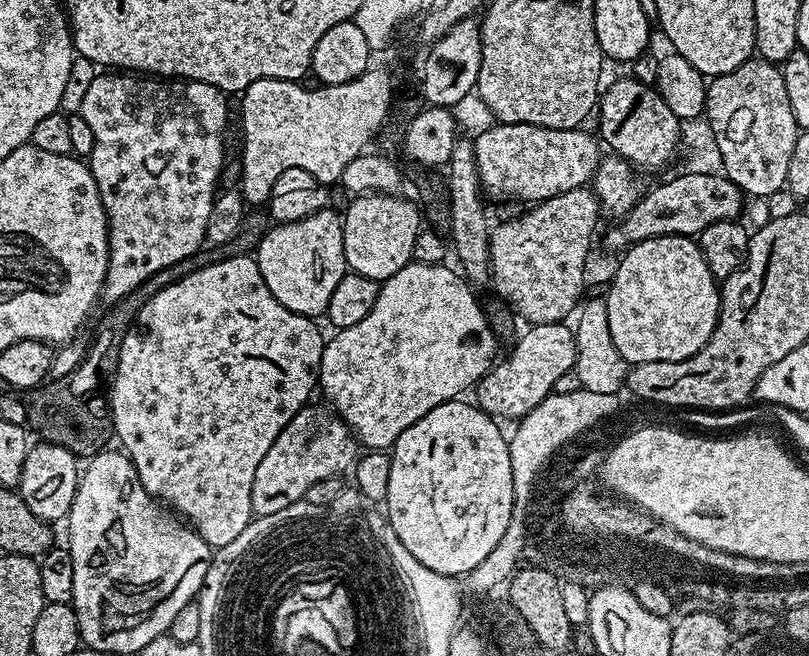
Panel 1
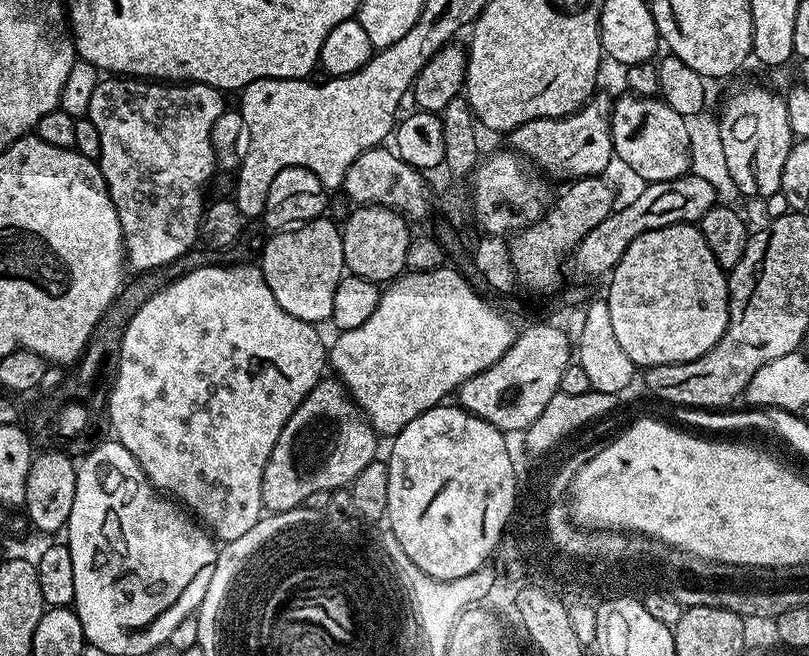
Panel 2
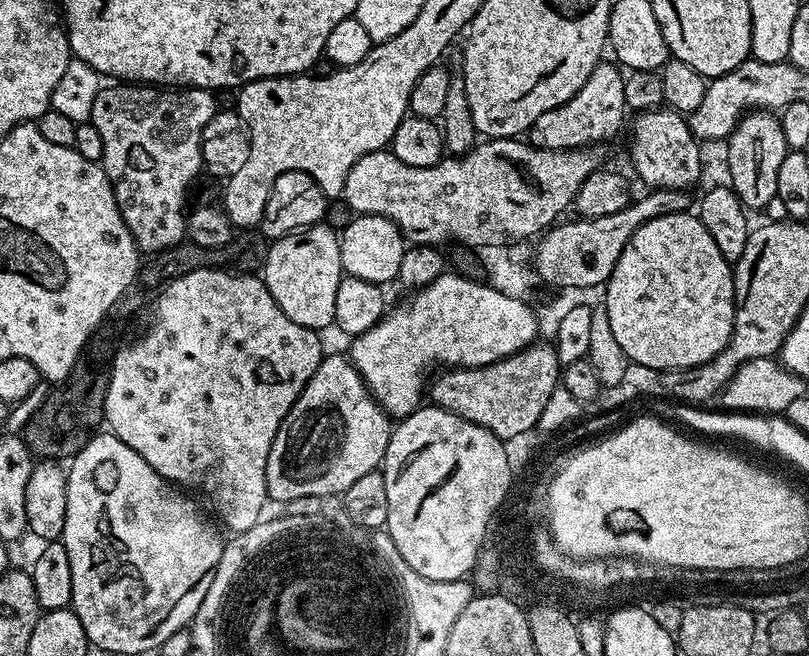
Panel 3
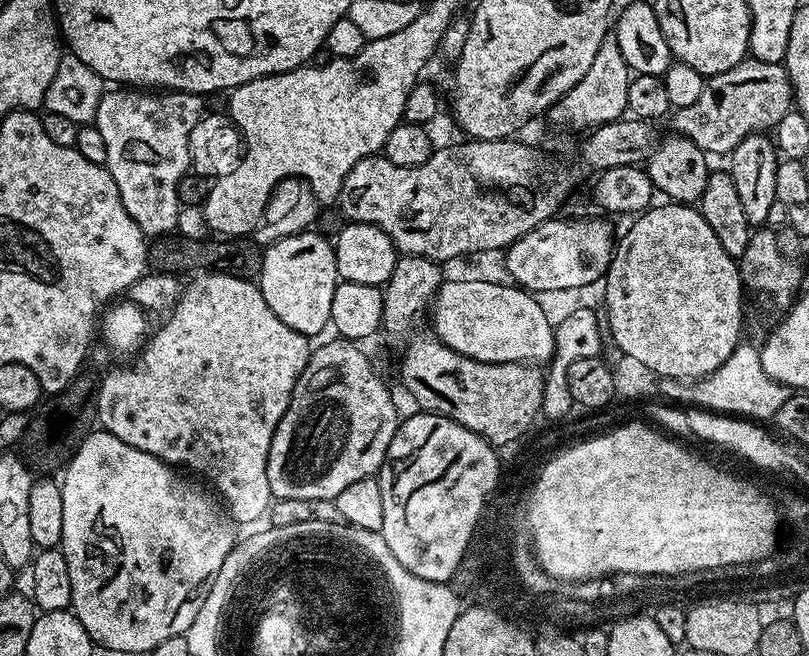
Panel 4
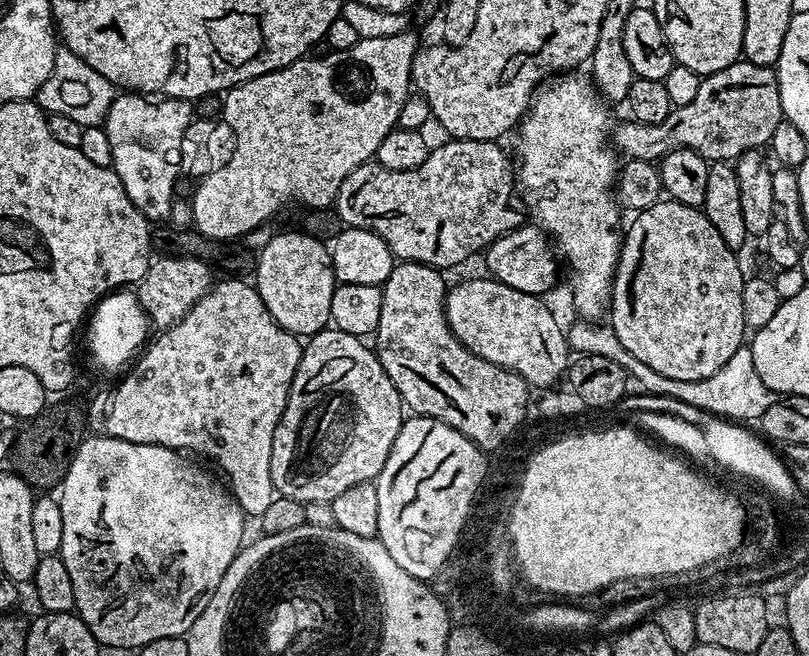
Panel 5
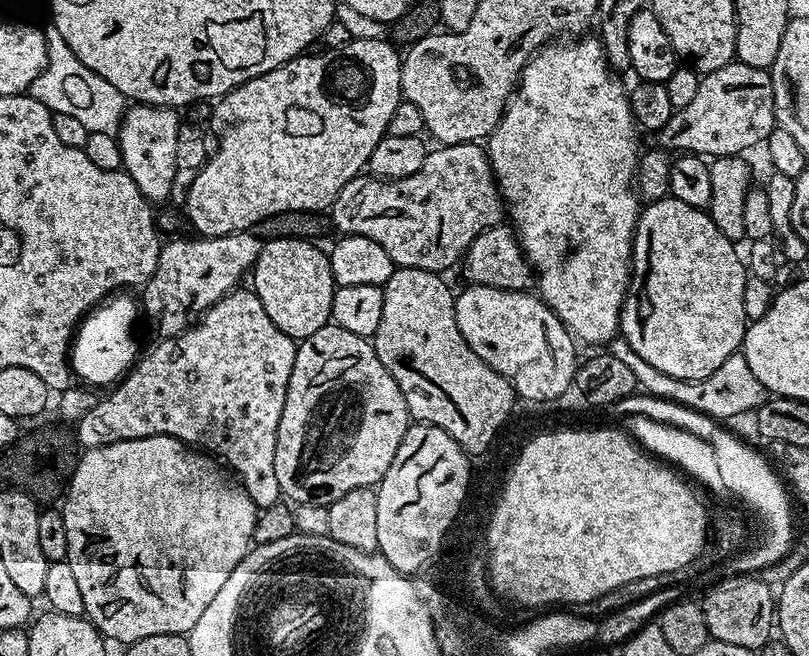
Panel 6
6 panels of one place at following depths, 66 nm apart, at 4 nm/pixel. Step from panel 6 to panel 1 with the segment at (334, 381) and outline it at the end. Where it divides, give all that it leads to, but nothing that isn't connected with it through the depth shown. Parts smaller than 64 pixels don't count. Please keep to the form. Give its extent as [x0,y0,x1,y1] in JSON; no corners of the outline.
[250,406,358,517]

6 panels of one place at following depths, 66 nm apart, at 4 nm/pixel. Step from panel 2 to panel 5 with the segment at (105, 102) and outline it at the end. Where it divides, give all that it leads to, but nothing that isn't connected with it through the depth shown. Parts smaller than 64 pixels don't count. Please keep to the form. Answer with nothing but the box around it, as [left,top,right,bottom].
[102,90,193,221]

